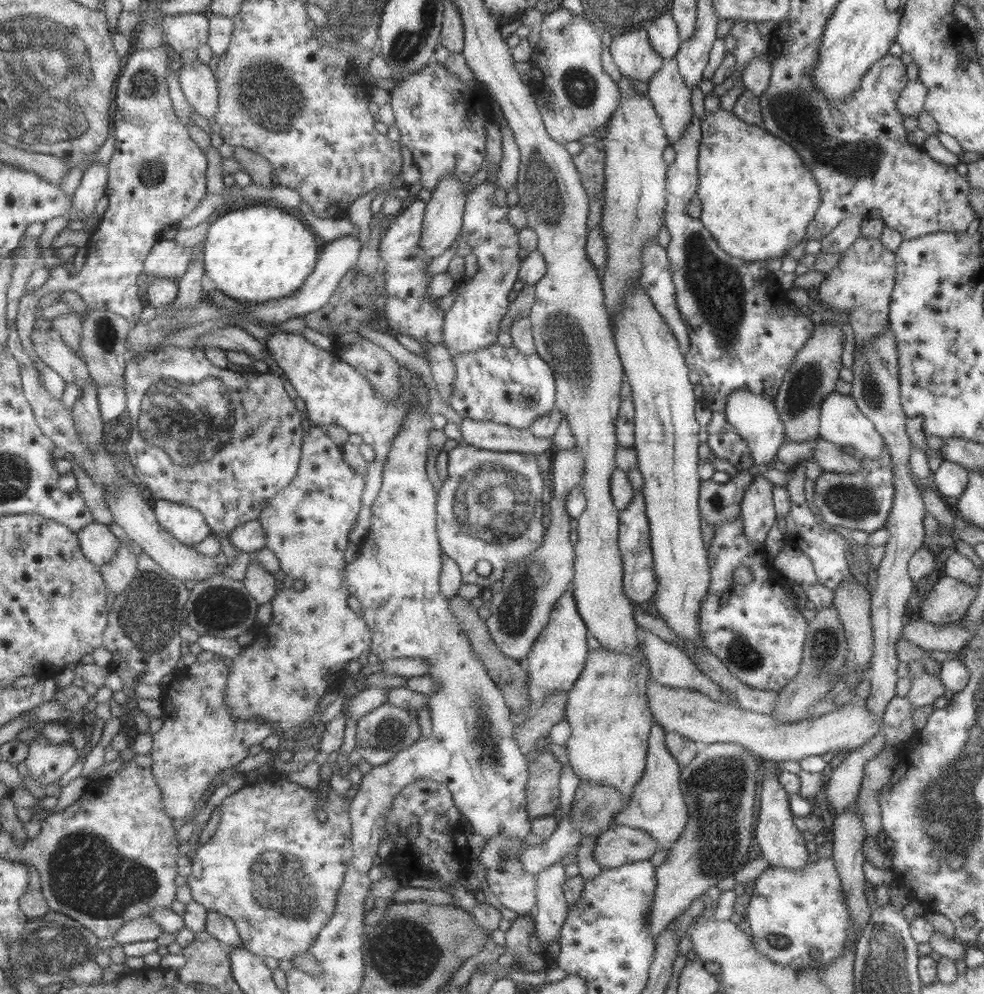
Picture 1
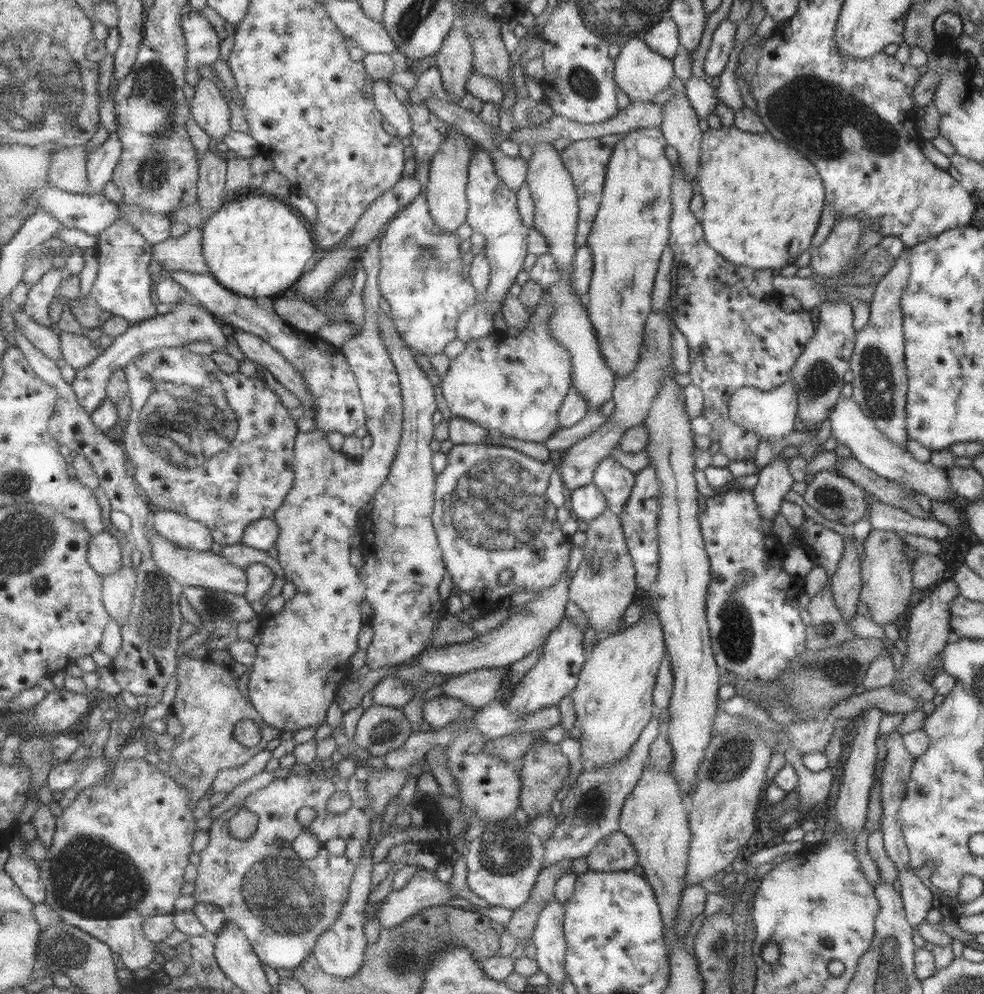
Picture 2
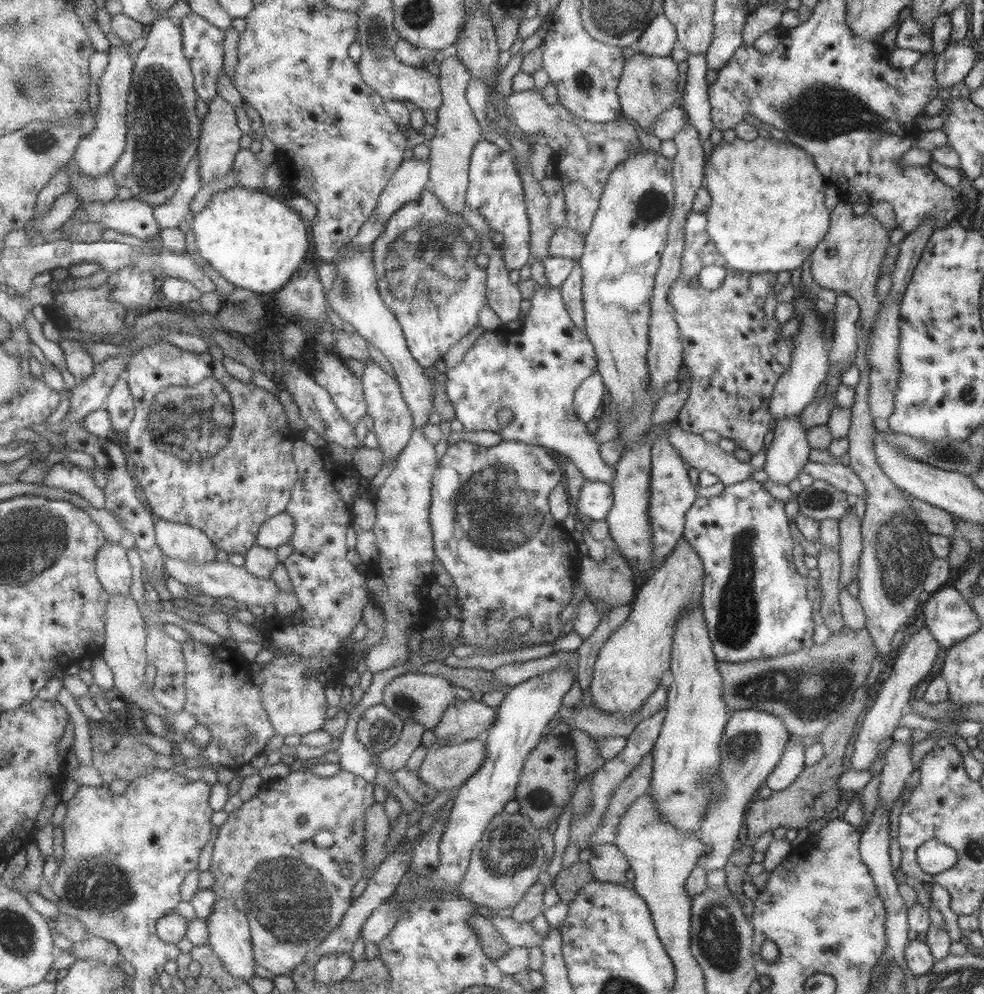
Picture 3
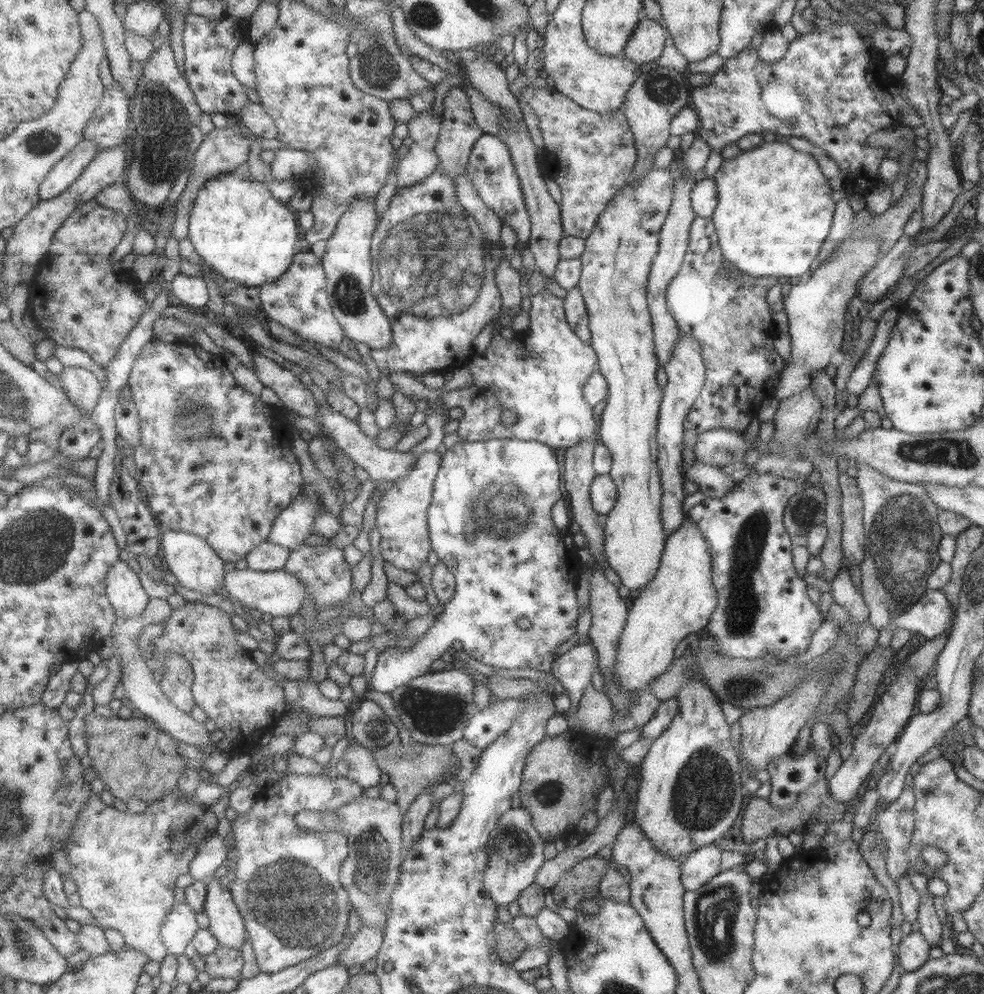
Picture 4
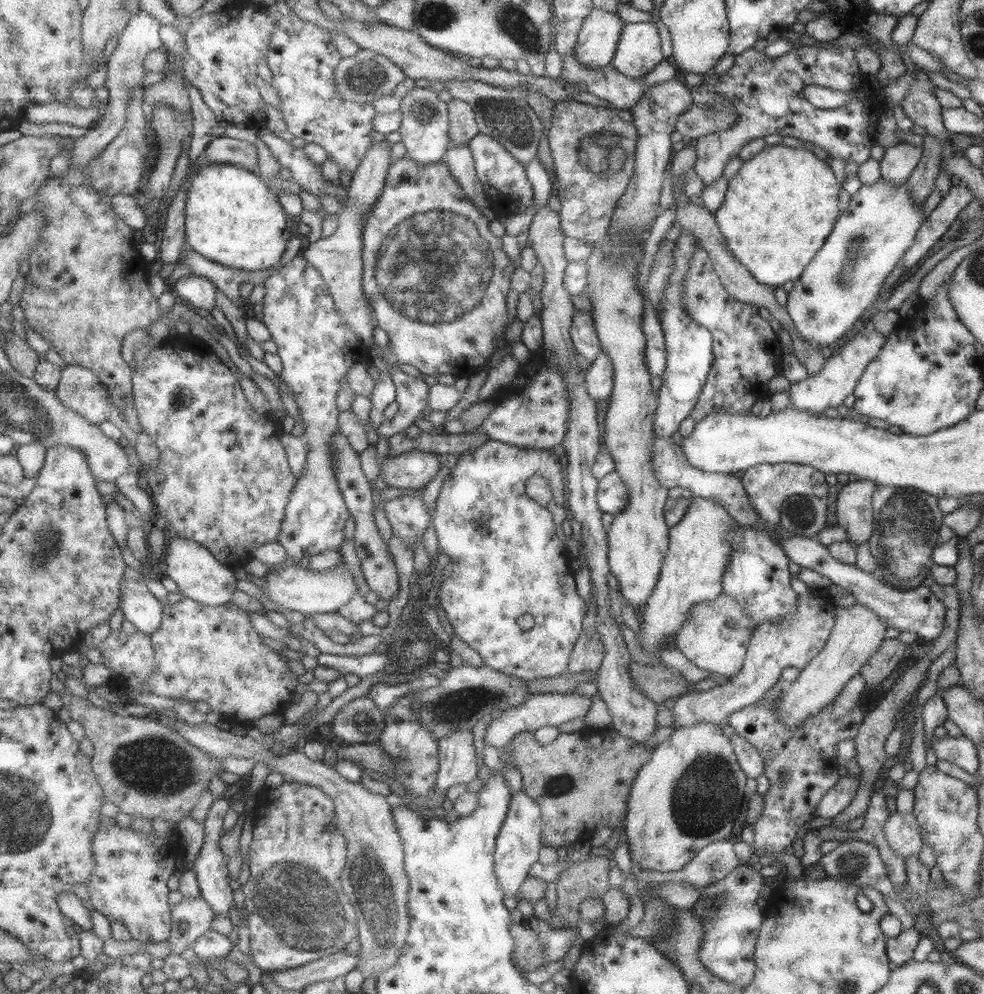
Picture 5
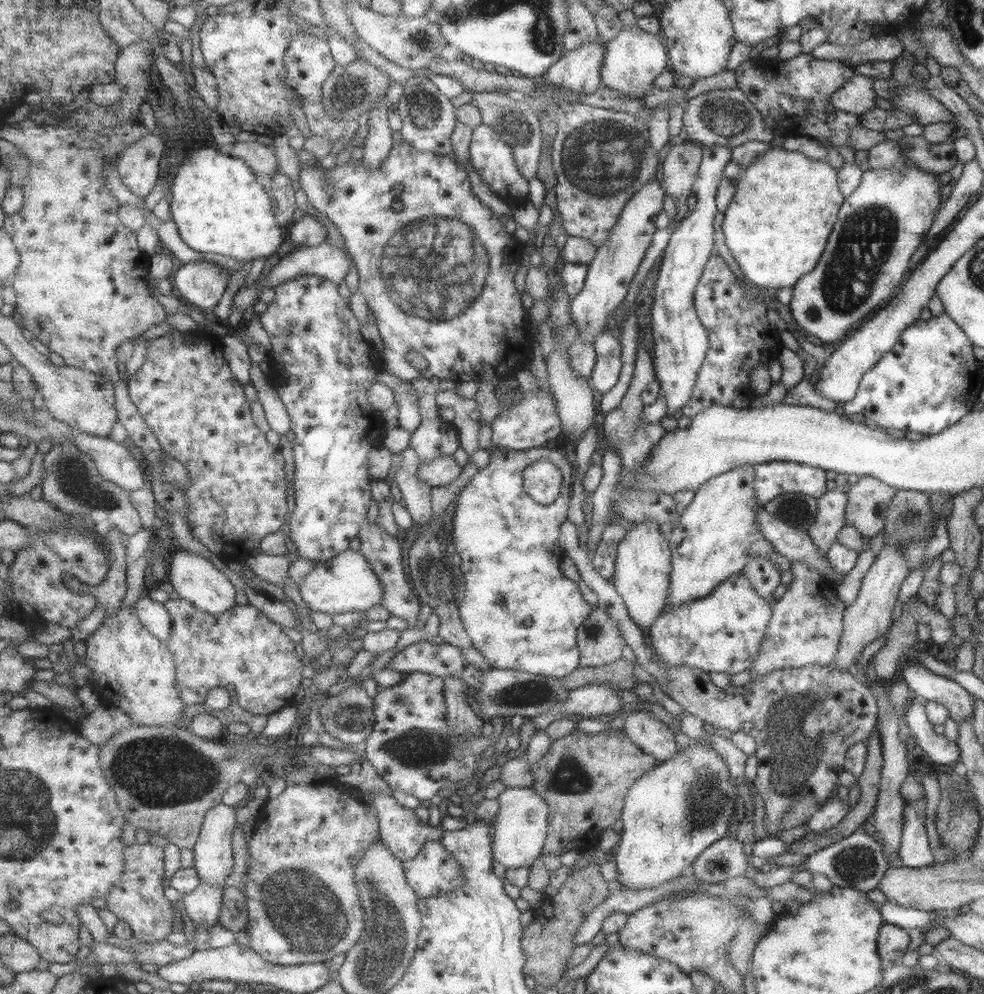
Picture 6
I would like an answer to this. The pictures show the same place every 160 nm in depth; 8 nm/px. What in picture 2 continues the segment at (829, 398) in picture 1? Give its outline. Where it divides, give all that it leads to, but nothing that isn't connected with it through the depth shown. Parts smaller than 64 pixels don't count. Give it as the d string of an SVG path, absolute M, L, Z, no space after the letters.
M839 398L829 410L831 435L838 443L849 448L852 458L880 478L896 482L899 486L910 488L917 494L928 496L931 501L950 503L955 498L955 489L947 478L947 471L933 466L929 462L917 462L903 447L895 444L882 430L879 430L872 418L869 418L851 398Z

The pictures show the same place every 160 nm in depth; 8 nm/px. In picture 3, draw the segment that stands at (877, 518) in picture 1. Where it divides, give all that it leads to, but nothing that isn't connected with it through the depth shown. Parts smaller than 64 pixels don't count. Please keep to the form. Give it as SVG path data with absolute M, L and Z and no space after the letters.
M813 480L811 485L802 487L796 494L797 515L818 521L839 520L851 508L853 499L832 484L823 480Z

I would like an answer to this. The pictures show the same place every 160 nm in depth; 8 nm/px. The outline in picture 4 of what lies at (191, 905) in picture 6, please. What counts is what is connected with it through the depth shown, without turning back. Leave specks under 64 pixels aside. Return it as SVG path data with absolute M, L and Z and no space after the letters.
M186 900L173 905L162 928L169 953L179 957L187 950L187 946L192 945L195 935L201 930L197 916L197 911Z

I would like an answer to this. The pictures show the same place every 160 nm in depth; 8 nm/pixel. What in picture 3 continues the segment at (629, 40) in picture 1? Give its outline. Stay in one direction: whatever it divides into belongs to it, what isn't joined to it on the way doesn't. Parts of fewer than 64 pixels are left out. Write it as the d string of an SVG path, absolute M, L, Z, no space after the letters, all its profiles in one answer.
M636 52L627 59L620 85L617 88L619 102L621 102L621 113L629 120L634 120L639 128L645 133L651 133L651 126L654 125L656 118L673 105L677 104L677 63L669 57L647 56Z

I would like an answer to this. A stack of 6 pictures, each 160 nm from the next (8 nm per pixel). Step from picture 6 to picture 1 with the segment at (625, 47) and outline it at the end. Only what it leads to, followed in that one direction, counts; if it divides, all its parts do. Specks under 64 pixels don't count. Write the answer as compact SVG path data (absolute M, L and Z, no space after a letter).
M669 12L659 15L645 26L648 41L652 49L664 60L674 58L681 40L675 21Z

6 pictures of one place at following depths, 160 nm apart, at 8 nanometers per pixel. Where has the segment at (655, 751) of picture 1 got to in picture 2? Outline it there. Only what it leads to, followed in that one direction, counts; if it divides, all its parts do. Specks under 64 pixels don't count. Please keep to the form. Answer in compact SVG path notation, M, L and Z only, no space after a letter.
M644 765L634 790L629 794L622 807L619 818L619 833L629 839L637 855L636 864L643 869L643 877L655 894L663 930L670 930L678 917L681 892L684 890L685 871L687 871L687 853L691 834L689 834L688 816L683 810L685 796L678 790L676 779L670 771L653 770Z

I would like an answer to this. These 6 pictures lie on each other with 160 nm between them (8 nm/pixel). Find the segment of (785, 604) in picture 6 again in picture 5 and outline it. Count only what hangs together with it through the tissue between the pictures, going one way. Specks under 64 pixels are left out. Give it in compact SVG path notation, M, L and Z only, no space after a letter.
M813 594L797 595L795 612L791 617L783 617L778 621L763 621L752 632L749 639L743 666L727 683L698 693L682 693L669 710L673 714L671 727L681 728L693 726L698 722L718 724L735 711L755 704L775 684L781 680L779 673L783 668L791 666L799 671L815 658L815 655L826 643L830 630L834 625L835 608L827 606L821 600L815 600Z

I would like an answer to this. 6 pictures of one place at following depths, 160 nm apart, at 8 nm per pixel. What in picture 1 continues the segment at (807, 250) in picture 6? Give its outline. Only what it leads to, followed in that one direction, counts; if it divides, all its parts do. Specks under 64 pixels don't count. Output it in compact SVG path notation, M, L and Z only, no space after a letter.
M719 107L716 112L708 113L705 111L704 119L700 121L701 139L698 144L697 170L698 170L698 187L696 195L701 203L700 223L709 230L709 234L715 239L716 245L727 253L729 256L740 258L747 262L757 262L771 260L771 258L782 258L787 255L787 252L799 242L806 240L806 230L809 221L814 217L815 211L820 203L820 190L816 180L813 178L808 166L805 166L799 158L799 154L791 150L783 140L769 134L762 127L747 124L739 120L732 111L727 112Z

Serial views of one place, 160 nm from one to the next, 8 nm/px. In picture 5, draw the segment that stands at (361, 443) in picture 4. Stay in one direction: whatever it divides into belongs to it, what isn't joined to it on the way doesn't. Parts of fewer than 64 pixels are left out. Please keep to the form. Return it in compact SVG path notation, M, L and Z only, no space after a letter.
M413 449L397 457L386 456L383 461L379 460L380 478L387 483L387 486L395 488L422 488L429 484L441 470L441 458L437 454Z

